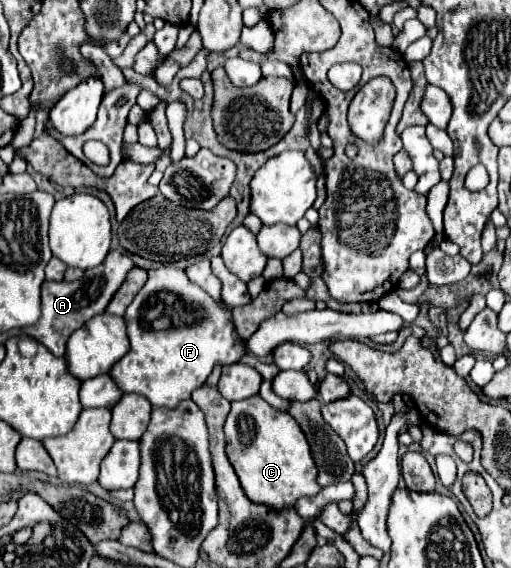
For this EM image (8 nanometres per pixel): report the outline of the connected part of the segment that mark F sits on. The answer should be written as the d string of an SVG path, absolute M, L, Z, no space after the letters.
M150 268L148 282L126 308L124 320L130 338L130 352L112 366L110 376L122 392L142 394L150 400L152 406L176 406L180 400L190 398L194 388L206 382L216 362L234 364L240 356L246 354L246 346L234 330L232 314L222 310L222 302L214 302L200 286L192 284L180 268Z

